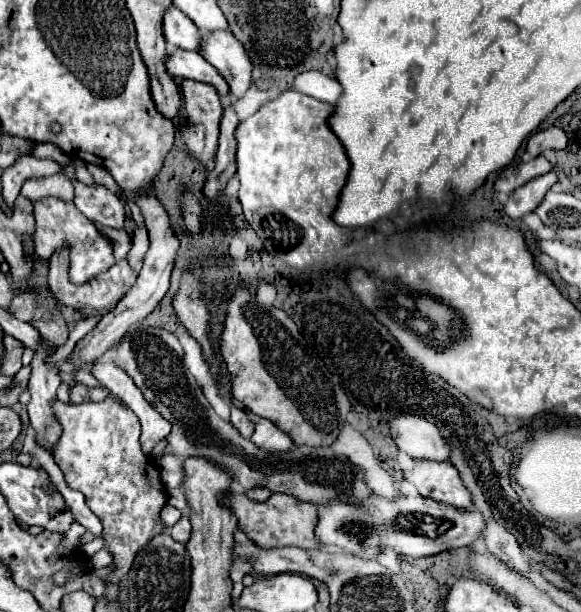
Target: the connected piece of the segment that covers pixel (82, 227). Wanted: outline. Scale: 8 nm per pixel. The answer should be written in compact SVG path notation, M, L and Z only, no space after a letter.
M44 197L34 201L34 217L36 217L36 231L34 231L34 245L36 245L36 255L40 259L50 259L54 249L62 245L64 237L66 243L70 245L70 281L74 285L84 285L90 279L94 279L100 273L106 273L114 265L114 243L102 235L96 225L72 203L72 201L62 201L58 197Z

